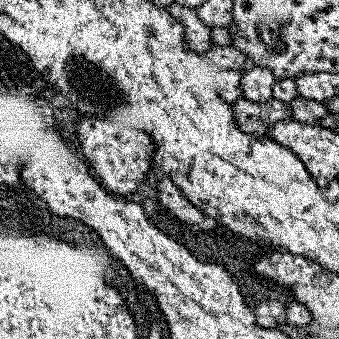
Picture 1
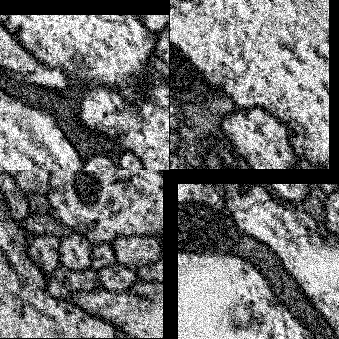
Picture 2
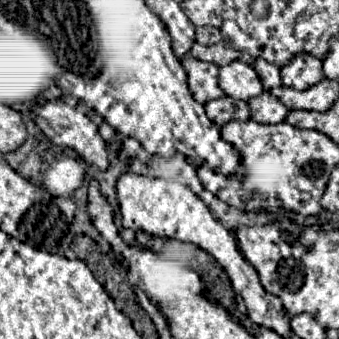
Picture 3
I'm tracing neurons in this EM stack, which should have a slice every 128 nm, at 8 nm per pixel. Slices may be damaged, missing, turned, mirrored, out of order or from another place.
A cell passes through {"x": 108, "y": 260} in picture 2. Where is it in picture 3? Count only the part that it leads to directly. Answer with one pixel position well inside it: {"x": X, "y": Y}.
{"x": 271, "y": 74}

